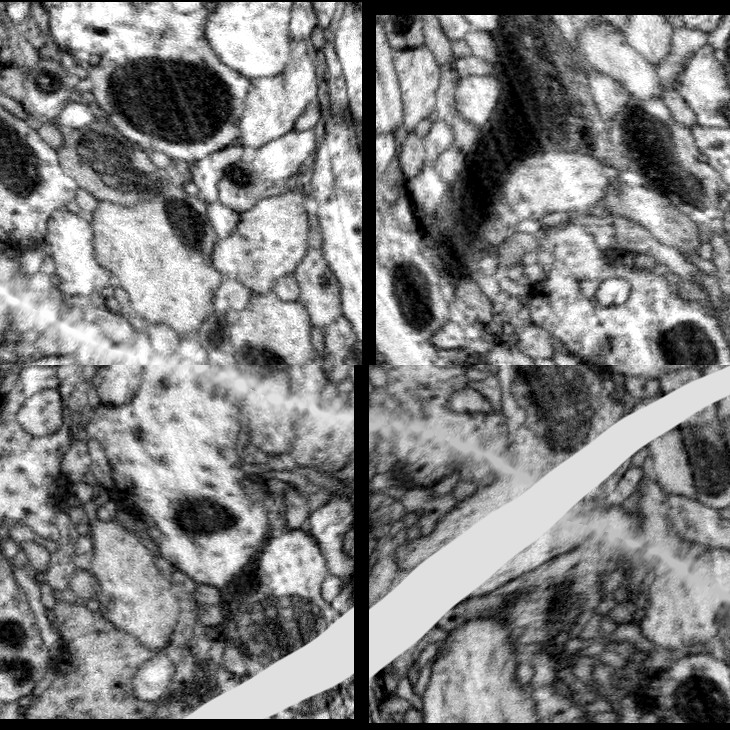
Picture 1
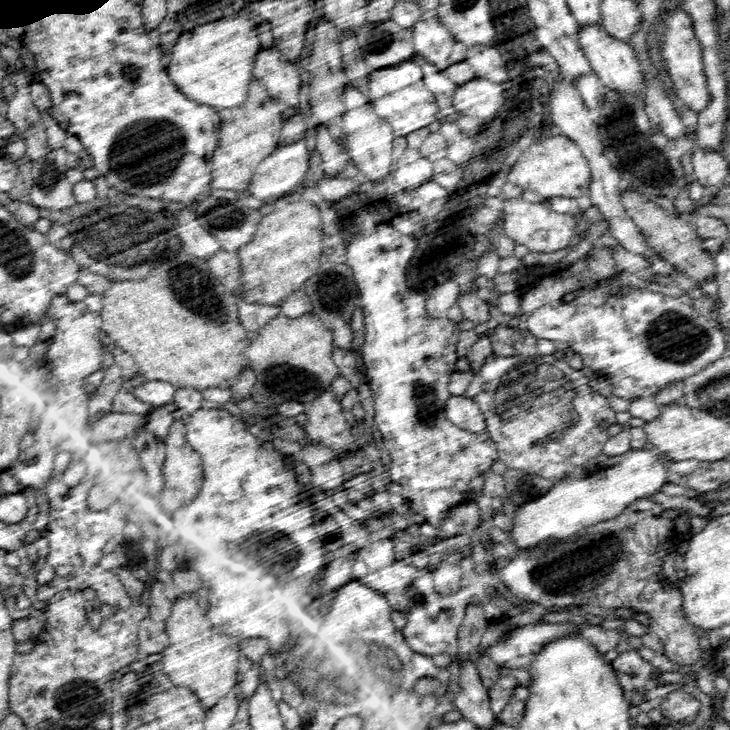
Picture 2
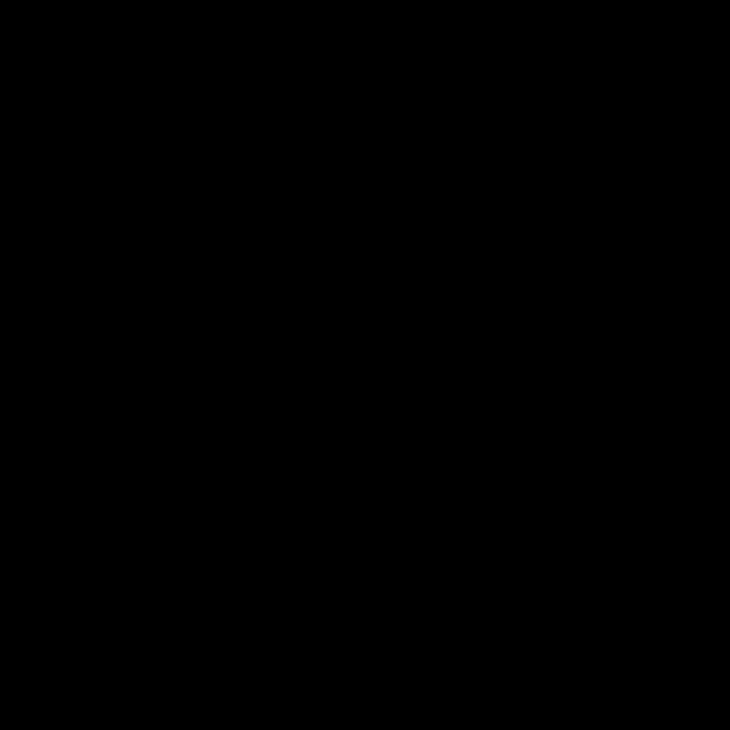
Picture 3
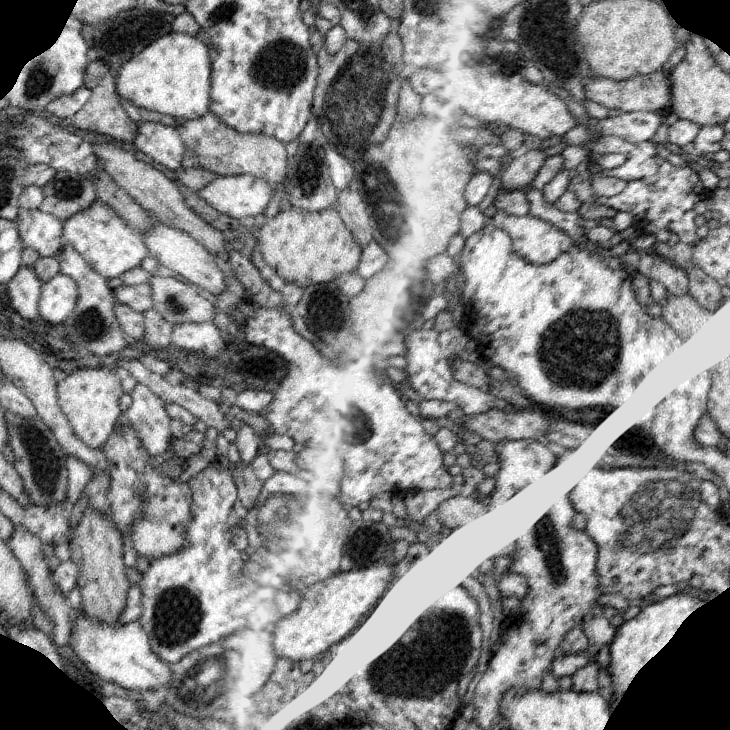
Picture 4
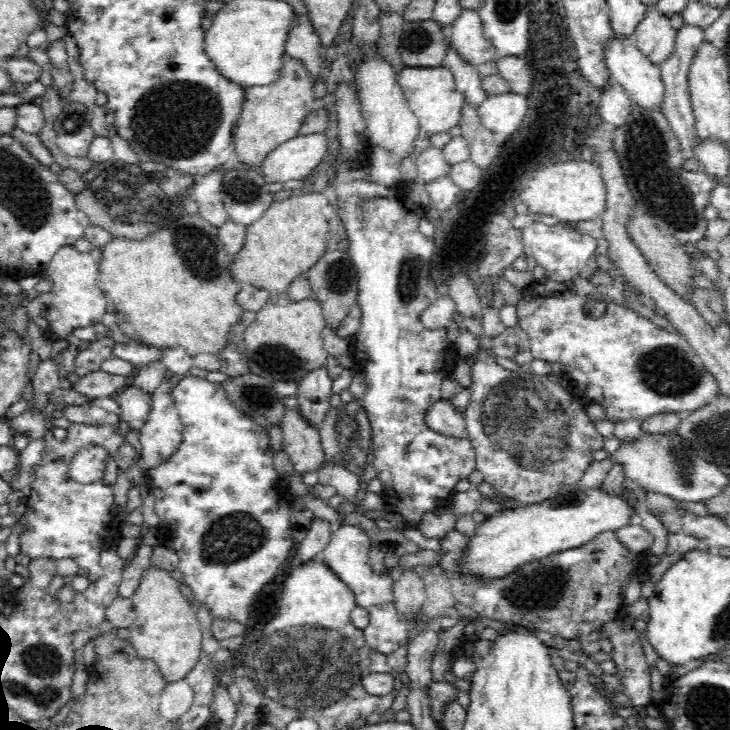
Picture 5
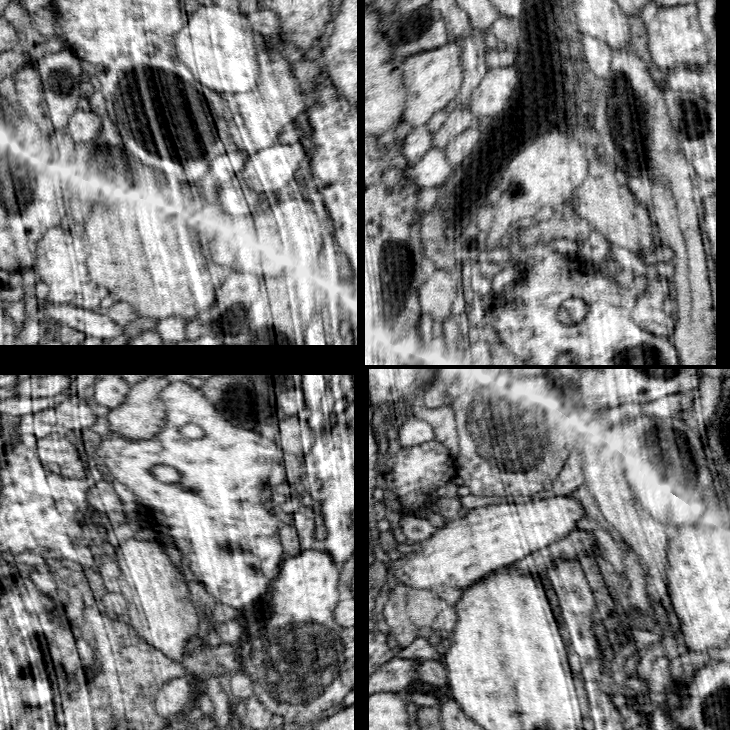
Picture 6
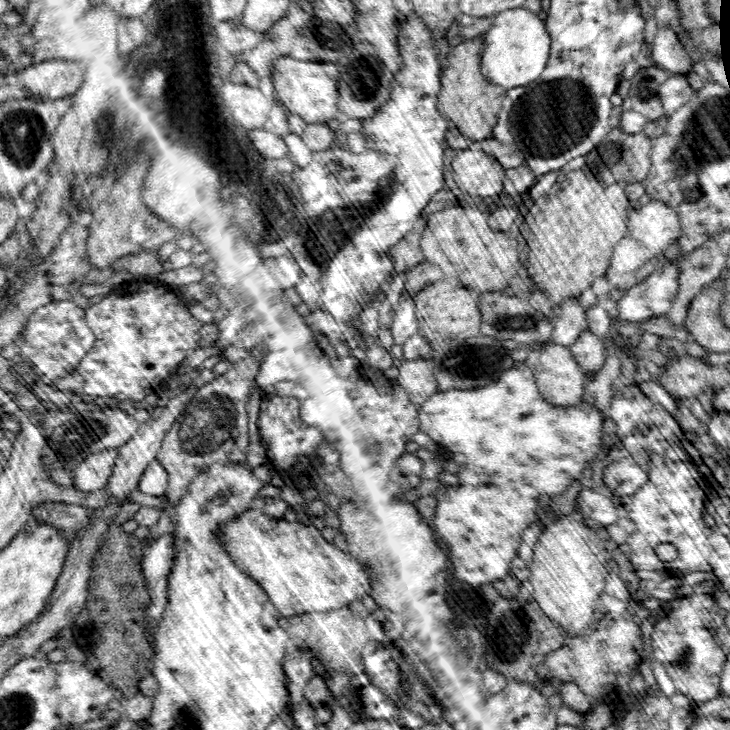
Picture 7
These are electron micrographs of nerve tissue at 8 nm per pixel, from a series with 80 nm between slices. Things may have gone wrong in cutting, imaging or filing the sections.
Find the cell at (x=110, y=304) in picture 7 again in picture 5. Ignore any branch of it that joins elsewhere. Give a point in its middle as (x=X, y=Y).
(x=632, y=368)

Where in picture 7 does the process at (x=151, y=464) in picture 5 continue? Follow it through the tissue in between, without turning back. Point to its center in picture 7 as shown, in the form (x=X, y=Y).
(x=560, y=378)

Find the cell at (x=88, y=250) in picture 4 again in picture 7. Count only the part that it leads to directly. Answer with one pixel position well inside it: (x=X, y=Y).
(x=304, y=88)

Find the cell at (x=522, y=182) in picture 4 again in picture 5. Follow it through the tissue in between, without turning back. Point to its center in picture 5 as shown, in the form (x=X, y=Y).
(x=95, y=385)

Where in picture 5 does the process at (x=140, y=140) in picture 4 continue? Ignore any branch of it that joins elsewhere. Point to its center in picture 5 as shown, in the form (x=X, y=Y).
(x=302, y=44)

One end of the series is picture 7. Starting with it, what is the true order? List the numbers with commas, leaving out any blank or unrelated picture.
7, 6, 1, 5, 2, 4

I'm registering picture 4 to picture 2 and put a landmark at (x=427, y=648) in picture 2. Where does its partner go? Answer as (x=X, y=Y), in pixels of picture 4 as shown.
(x=582, y=565)

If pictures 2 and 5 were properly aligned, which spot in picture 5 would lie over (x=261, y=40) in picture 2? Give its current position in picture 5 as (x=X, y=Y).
(x=303, y=23)

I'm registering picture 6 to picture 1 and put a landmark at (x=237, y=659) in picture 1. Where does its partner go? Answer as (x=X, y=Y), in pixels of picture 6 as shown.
(x=246, y=686)

